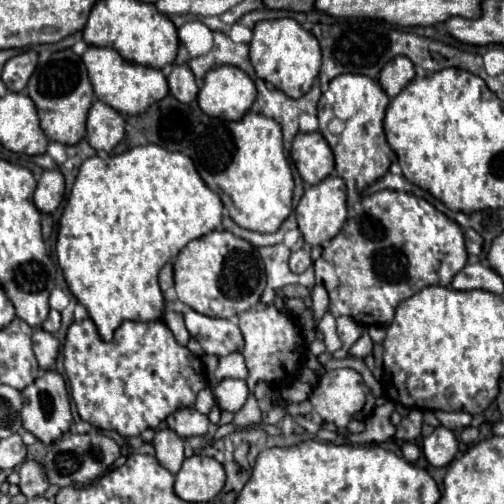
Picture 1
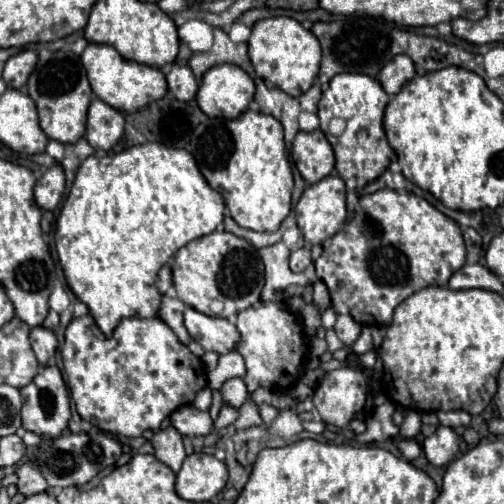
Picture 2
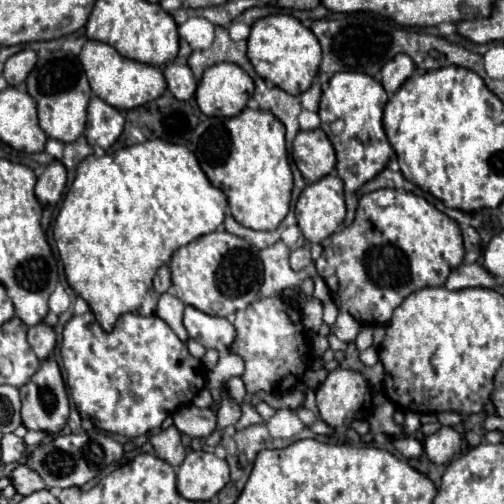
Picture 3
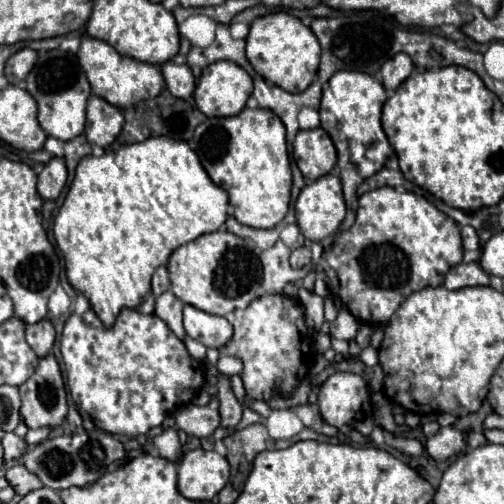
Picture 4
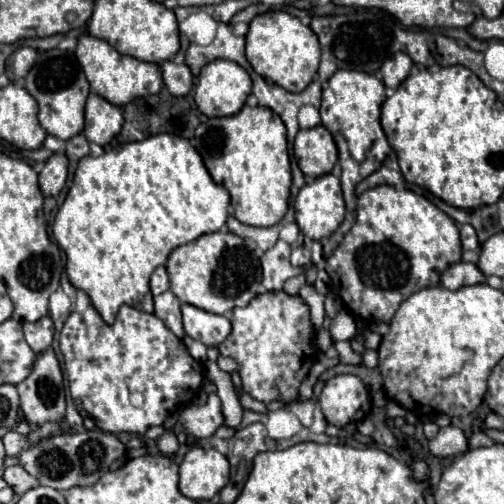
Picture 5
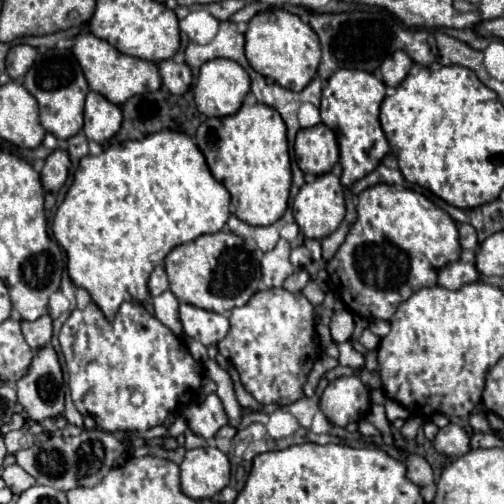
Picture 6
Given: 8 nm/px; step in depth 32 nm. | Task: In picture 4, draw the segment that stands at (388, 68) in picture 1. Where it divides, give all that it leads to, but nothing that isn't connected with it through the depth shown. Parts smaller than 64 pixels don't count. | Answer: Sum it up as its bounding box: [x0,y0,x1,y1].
[382,54,414,90]

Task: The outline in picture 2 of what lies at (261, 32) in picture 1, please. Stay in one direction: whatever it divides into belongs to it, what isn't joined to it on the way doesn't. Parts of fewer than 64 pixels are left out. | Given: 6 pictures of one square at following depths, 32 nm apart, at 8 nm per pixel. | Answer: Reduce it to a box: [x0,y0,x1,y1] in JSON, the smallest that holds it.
[248,16,320,96]

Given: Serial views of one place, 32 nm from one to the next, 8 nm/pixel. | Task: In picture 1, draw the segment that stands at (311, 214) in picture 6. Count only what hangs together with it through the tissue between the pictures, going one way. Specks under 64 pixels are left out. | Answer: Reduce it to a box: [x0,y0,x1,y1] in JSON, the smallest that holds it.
[296,176,348,246]

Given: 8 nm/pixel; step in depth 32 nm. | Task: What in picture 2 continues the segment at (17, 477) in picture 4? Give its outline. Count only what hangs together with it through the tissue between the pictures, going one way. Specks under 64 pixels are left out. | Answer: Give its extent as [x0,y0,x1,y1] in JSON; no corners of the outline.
[16,462,48,496]

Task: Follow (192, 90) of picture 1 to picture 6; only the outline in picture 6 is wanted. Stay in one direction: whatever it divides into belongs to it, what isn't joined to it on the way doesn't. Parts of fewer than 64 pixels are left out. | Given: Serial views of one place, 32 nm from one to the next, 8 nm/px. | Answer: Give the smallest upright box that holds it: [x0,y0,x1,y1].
[158,60,192,94]

